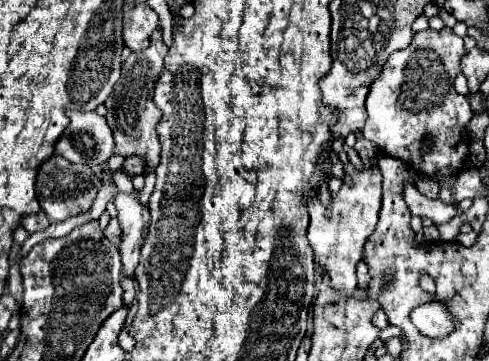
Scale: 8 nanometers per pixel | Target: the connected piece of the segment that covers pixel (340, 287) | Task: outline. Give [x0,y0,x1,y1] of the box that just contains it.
[308,164,382,296]

